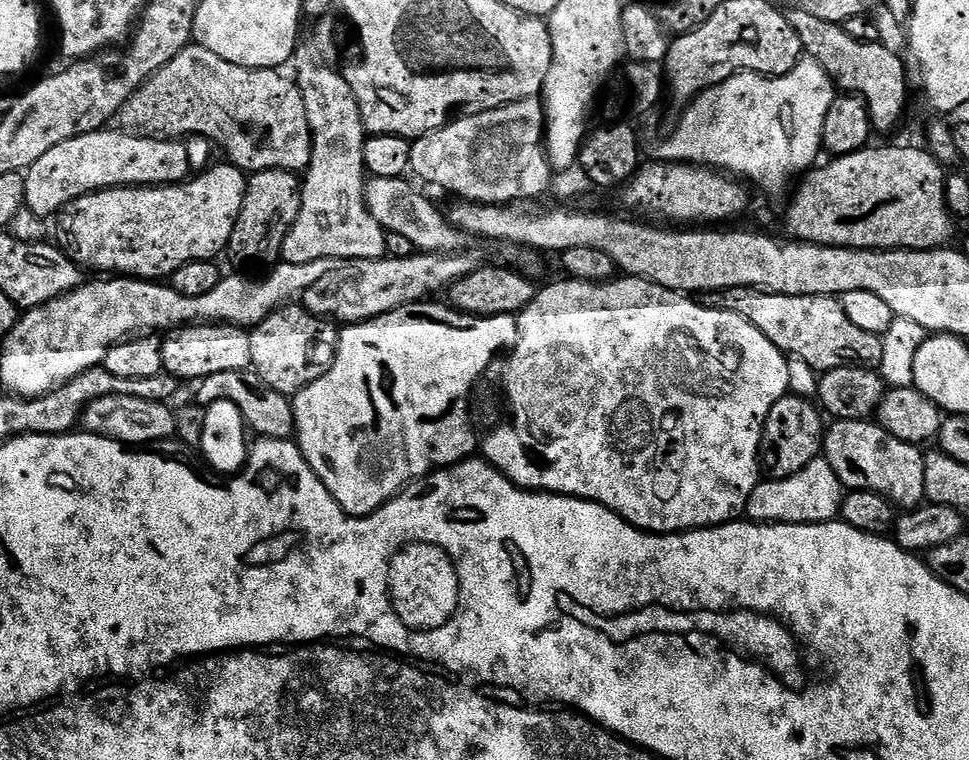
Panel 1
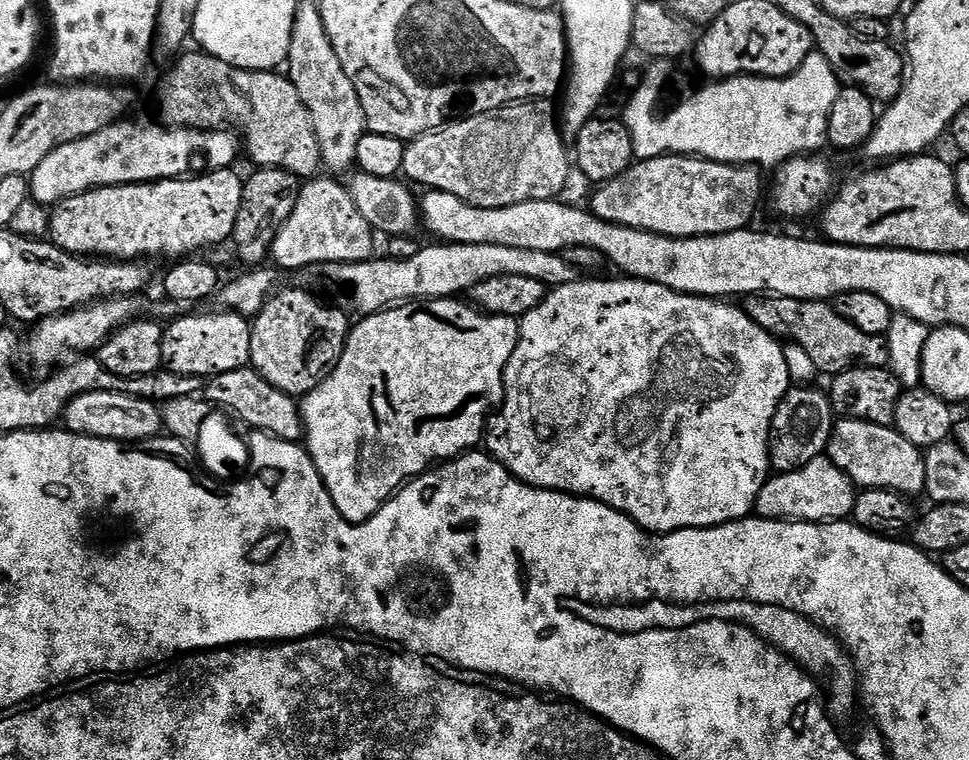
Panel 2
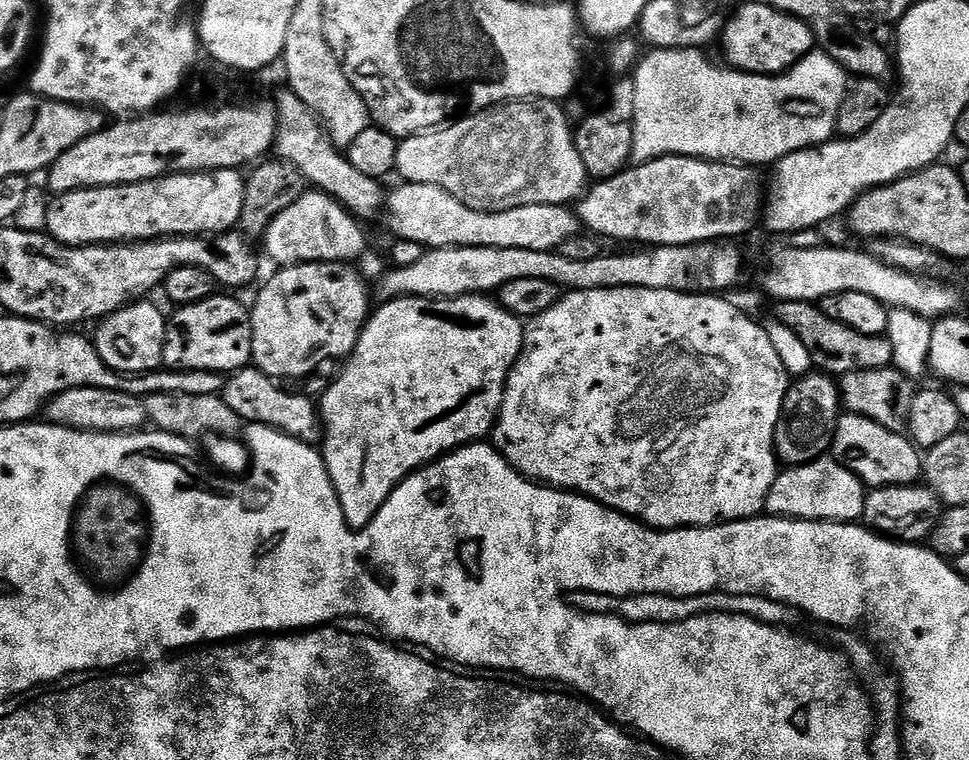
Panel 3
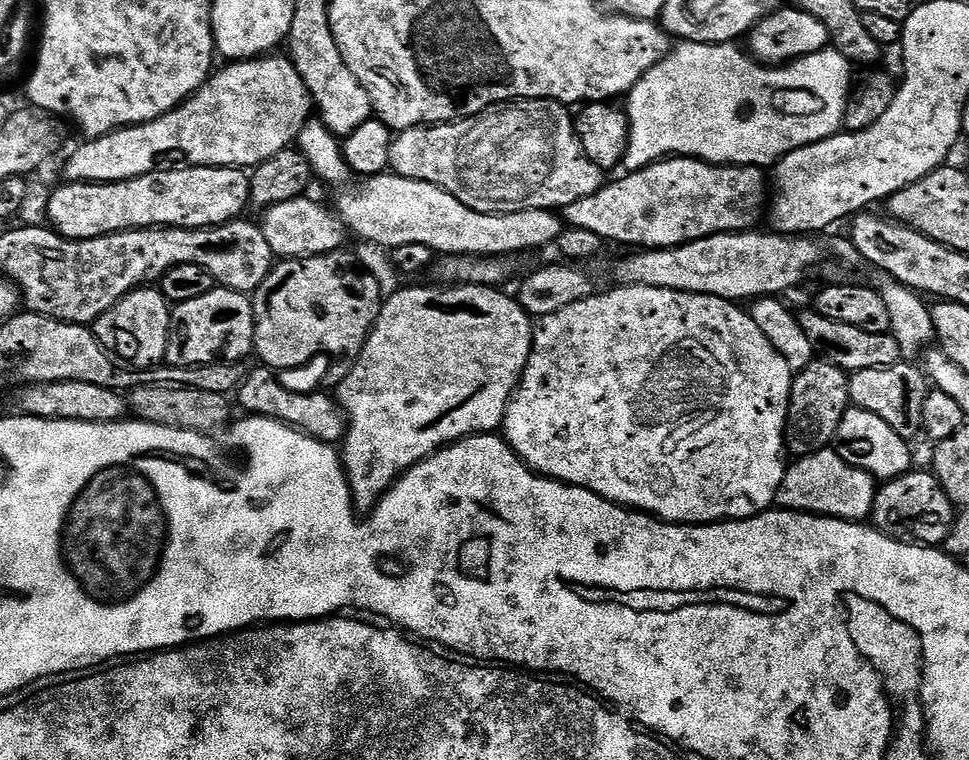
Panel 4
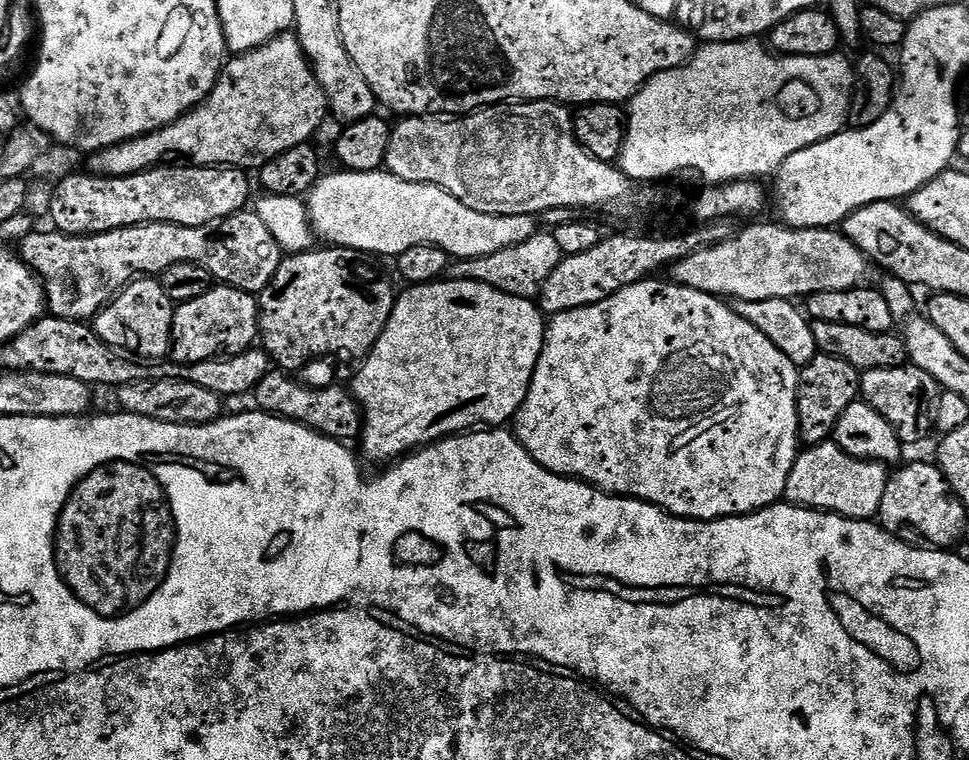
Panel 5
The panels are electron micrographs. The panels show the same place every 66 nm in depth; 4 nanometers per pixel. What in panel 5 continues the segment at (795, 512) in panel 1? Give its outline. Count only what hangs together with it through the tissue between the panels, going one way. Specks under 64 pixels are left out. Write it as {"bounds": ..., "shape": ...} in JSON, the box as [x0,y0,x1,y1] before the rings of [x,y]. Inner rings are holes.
{"bounds":[783,442,890,521],"shape":[[[835,442],[813,444],[799,453],[790,470],[783,499],[797,508],[834,512],[847,520],[871,521],[879,517],[882,494],[890,475],[885,465],[875,460],[859,460],[846,454]]]}

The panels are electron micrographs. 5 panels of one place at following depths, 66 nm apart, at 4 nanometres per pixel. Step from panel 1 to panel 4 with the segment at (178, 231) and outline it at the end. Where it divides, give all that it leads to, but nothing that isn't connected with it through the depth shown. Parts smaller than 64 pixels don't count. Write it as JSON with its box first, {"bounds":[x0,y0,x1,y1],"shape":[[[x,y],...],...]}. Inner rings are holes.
{"bounds":[48,168,250,240],"shape":[[[171,168],[169,172],[151,172],[145,176],[130,178],[122,182],[110,182],[109,184],[70,184],[64,182],[61,185],[61,188],[58,188],[58,186],[52,188],[48,224],[68,240],[89,240],[90,238],[98,238],[115,232],[128,232],[132,228],[213,228],[219,224],[225,224],[237,219],[243,213],[240,211],[249,207],[250,176],[242,168]]]}

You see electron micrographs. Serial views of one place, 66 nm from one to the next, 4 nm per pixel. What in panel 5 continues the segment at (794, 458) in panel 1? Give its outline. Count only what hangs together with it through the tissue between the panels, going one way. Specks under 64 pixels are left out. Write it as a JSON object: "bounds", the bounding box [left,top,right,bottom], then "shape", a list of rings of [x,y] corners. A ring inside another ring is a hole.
{"bounds":[796,354,861,445],"shape":[[[818,354],[806,367],[799,369],[799,373],[800,389],[796,395],[796,409],[801,445],[831,441],[838,426],[838,418],[842,418],[842,414],[846,414],[846,406],[857,403],[860,396],[861,369],[850,366],[850,362],[842,362],[842,358]]]}

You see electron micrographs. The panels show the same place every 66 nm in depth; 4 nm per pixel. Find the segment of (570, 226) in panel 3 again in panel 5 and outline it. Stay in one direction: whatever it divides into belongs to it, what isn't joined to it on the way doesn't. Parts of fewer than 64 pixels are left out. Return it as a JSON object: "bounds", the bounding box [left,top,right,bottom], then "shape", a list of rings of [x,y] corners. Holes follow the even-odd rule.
{"bounds":[306,170,538,260],"shape":[[[387,170],[339,171],[333,176],[321,175],[306,196],[313,233],[328,246],[395,258],[410,246],[433,244],[450,258],[468,260],[518,246],[538,232],[536,216],[478,214],[433,184],[406,182]]]}

